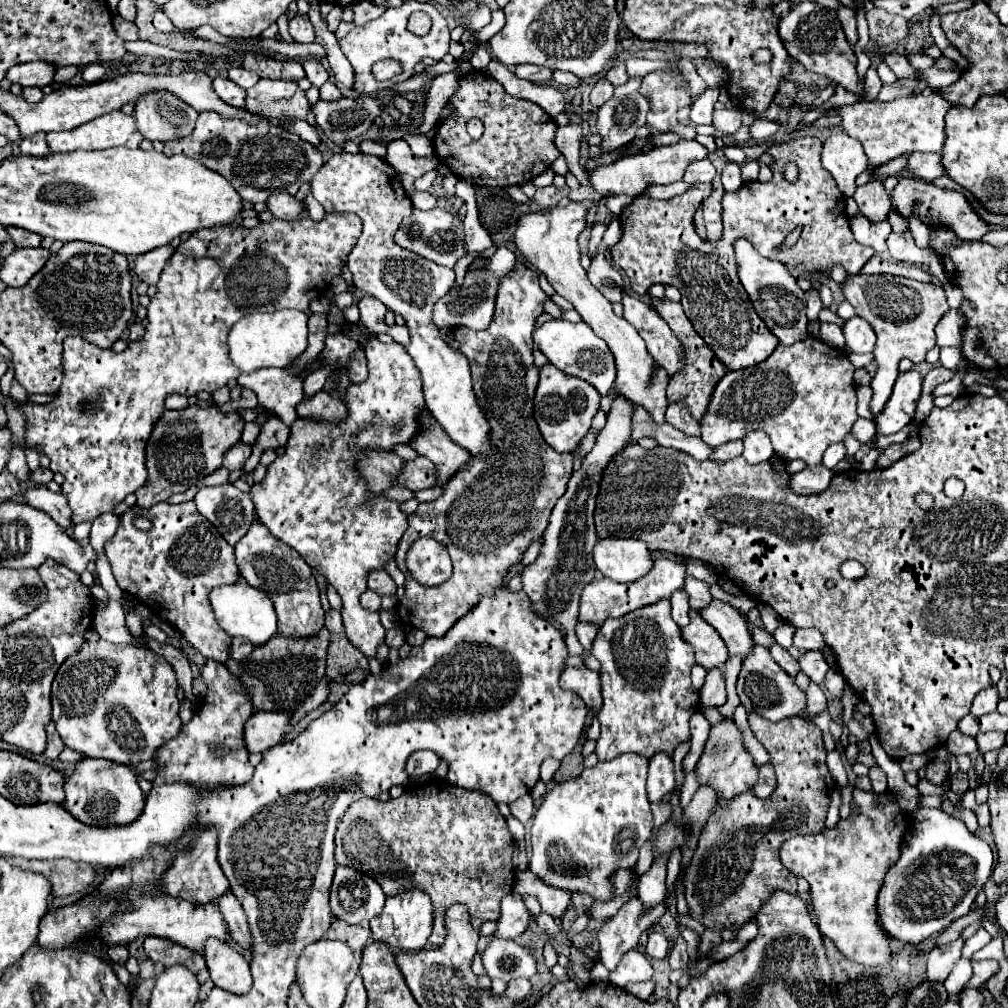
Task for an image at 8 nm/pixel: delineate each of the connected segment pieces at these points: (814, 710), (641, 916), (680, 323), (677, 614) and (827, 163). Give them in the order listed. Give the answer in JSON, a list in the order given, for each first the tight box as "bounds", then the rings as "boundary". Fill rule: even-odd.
[{"bounds":[804,682,826,720],"boundary":[[[810,682],[808,690],[806,690],[806,698],[808,698],[808,708],[806,708],[804,720],[810,720],[826,710],[826,696],[816,682]]]},{"bounds":[598,898,664,970],"boundary":[[[632,898],[628,904],[624,904],[616,916],[606,920],[602,928],[598,930],[598,942],[600,942],[600,958],[602,964],[608,970],[614,970],[620,962],[620,958],[638,946],[640,934],[656,924],[660,916],[664,914],[664,904],[658,904],[652,910],[646,910],[638,898]]]},{"bounds":[652,298,726,422],"boundary":[[[652,298],[652,306],[668,322],[668,326],[674,330],[674,334],[680,338],[680,342],[682,342],[682,346],[686,350],[686,366],[684,366],[684,370],[680,370],[676,376],[670,378],[668,402],[682,402],[682,404],[686,404],[690,414],[692,414],[692,418],[696,422],[700,422],[704,412],[706,412],[706,408],[708,408],[708,400],[712,398],[712,392],[714,392],[716,384],[726,374],[726,368],[724,368],[724,364],[720,364],[720,360],[716,360],[716,354],[698,336],[698,332],[694,330],[692,322],[686,318],[680,302],[670,302],[666,298],[662,298],[662,300],[660,298]]]},{"bounds":[670,590,690,628],"boundary":[[[676,590],[672,596],[670,596],[670,604],[672,604],[672,618],[676,620],[676,624],[680,628],[684,628],[690,618],[688,618],[688,596],[684,596],[684,590]]]},{"bounds":[822,132,868,196],"boundary":[[[834,132],[824,142],[822,166],[832,174],[844,196],[854,196],[856,176],[866,170],[868,158],[858,140],[852,140],[846,132]]]}]

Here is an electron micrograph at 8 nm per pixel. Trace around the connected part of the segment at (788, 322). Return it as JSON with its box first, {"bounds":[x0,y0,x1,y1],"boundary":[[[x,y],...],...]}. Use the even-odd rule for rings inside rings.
{"bounds":[736,240,808,346],"boundary":[[[748,240],[736,242],[736,260],[738,260],[738,278],[748,292],[756,314],[764,320],[768,330],[780,340],[784,346],[792,346],[798,340],[808,336],[808,320],[806,320],[806,304],[804,292],[798,288],[796,278],[788,272],[788,268],[776,260],[768,260],[760,256]]]}

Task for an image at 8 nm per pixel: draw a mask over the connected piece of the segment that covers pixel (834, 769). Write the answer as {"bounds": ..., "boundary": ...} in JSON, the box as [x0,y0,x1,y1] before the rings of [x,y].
{"bounds":[828,750,850,788],"boundary":[[[834,750],[834,752],[828,754],[828,768],[830,768],[830,774],[832,774],[832,778],[836,780],[836,784],[838,784],[840,788],[846,788],[846,786],[850,784],[848,778],[846,778],[846,770],[844,770],[844,766],[842,766],[842,760],[840,760],[838,750]]]}

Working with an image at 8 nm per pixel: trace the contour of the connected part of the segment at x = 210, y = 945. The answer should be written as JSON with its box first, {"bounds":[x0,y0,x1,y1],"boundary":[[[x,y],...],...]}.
{"bounds":[204,940,252,994],"boundary":[[[208,940],[204,956],[214,986],[232,994],[246,994],[252,988],[250,966],[232,946],[220,940]]]}

